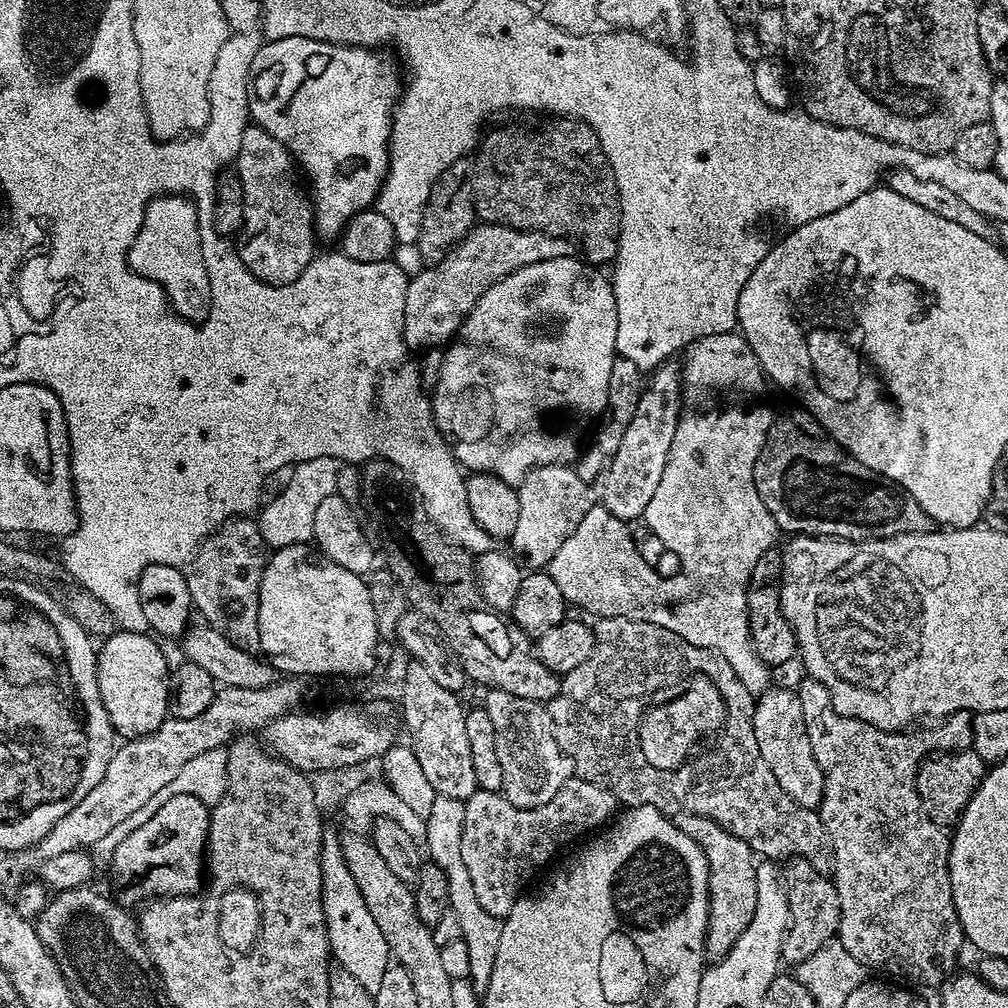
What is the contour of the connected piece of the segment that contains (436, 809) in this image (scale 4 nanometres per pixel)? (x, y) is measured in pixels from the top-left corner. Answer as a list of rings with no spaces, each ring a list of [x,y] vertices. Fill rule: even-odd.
[[[437,795],[430,814],[425,819],[424,846],[428,848],[429,859],[446,874],[449,886],[449,909],[459,924],[462,937],[468,948],[469,980],[477,991],[483,992],[489,986],[493,974],[494,960],[497,958],[498,945],[502,938],[501,919],[482,910],[478,898],[474,895],[474,884],[462,862],[461,836],[462,823],[465,821],[465,808],[461,800]]]

